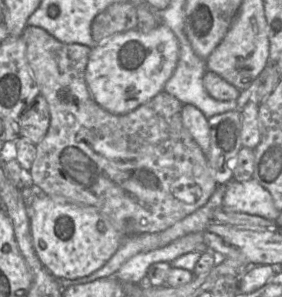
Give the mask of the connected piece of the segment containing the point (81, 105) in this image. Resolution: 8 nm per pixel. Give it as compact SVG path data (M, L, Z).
M26 26L22 33L22 38L26 43L27 64L39 86L40 94L45 97L48 103L50 111L50 125L48 131L42 141L36 145L37 153L30 169L33 183L40 189L42 194L55 200L66 200L75 204L94 207L123 235L158 233L164 231L203 207L209 201L218 184L210 173L206 156L183 125L181 117L183 104L177 98L165 91L161 91L152 99L127 114L110 114L94 101L86 84L86 65L91 52L89 46L79 43L63 43L50 35L46 30L34 26Z

